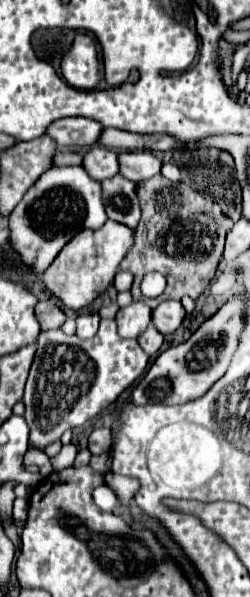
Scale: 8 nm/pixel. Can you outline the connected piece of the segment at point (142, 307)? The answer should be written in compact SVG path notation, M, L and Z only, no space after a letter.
M134 300L130 306L120 308L116 314L116 324L118 324L118 334L122 338L138 338L146 326L150 324L150 306L144 302Z

